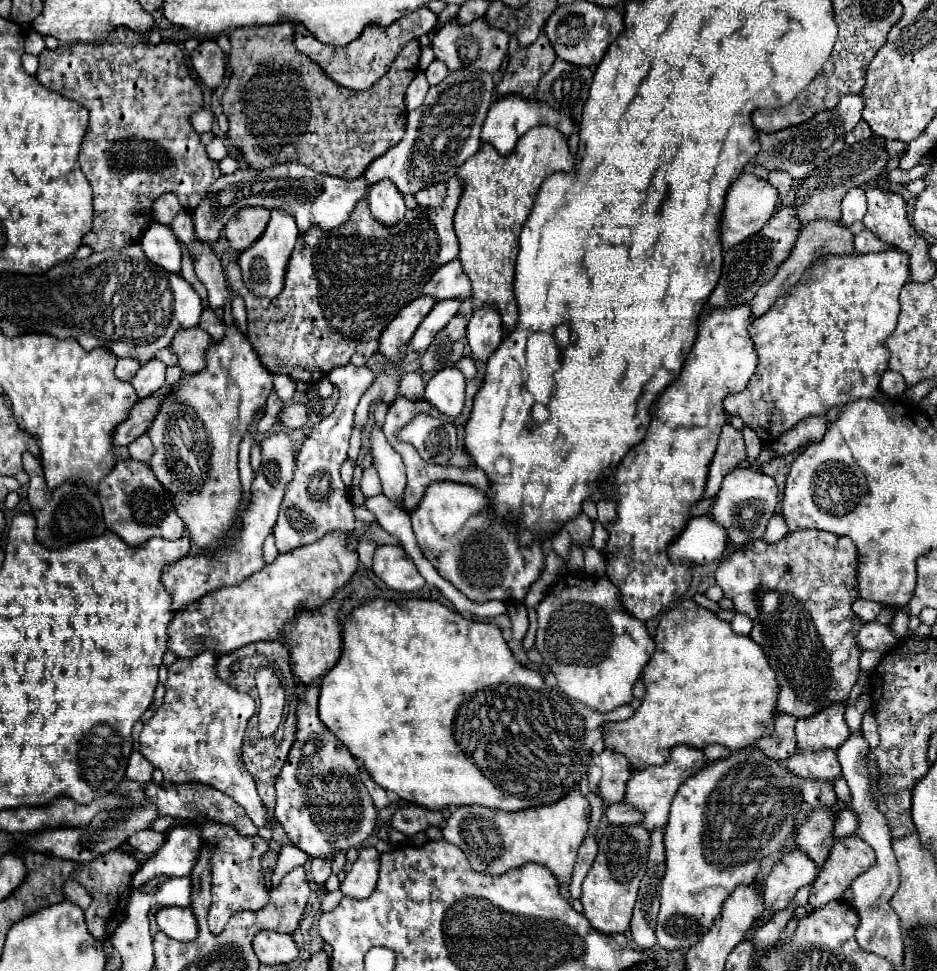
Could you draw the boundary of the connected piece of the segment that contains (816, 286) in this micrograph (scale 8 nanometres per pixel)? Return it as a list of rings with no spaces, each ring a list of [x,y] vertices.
[[[886,250],[864,256],[822,256],[804,272],[796,286],[780,296],[764,316],[750,324],[750,336],[758,352],[758,368],[742,392],[724,398],[726,412],[730,416],[740,416],[746,426],[756,430],[764,444],[770,444],[802,418],[826,414],[832,406],[842,406],[870,396],[872,400],[886,402],[878,388],[880,376],[888,368],[890,358],[884,340],[896,328],[896,318],[900,312],[898,294],[906,280],[908,254],[902,250]]]

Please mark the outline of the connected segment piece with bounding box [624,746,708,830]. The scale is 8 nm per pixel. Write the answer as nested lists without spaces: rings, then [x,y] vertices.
[[[674,746],[670,750],[670,758],[666,760],[666,764],[662,766],[648,766],[644,770],[636,770],[632,772],[632,776],[626,782],[626,792],[624,792],[624,802],[632,808],[636,808],[636,812],[642,812],[642,824],[648,830],[660,828],[668,822],[668,810],[670,804],[676,796],[678,786],[690,778],[692,774],[696,774],[702,766],[706,766],[708,760],[704,758],[702,750],[690,748],[690,746]]]

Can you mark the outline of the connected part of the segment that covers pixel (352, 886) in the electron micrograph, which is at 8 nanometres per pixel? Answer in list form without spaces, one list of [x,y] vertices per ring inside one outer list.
[[[360,848],[346,878],[340,882],[340,892],[350,898],[366,898],[372,894],[380,868],[380,854],[376,848]]]

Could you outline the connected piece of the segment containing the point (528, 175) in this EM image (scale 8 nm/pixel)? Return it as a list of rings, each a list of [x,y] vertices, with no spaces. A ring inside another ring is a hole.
[[[540,126],[540,128],[528,130],[518,140],[516,150],[508,156],[500,156],[496,152],[496,148],[492,148],[490,144],[482,144],[480,152],[476,152],[476,156],[470,156],[470,160],[464,162],[456,172],[456,176],[462,180],[462,196],[460,196],[456,214],[454,214],[454,228],[456,228],[458,242],[460,242],[458,258],[464,264],[464,272],[472,280],[474,310],[480,308],[480,304],[496,304],[498,312],[502,316],[502,322],[508,330],[512,330],[518,320],[518,306],[516,306],[516,298],[514,298],[514,264],[516,264],[516,256],[518,256],[518,238],[520,238],[522,224],[530,214],[534,196],[536,196],[542,180],[558,170],[568,172],[572,168],[574,168],[574,154],[568,148],[566,136],[556,128]]]

